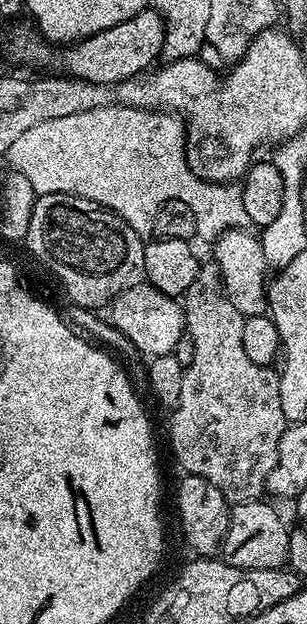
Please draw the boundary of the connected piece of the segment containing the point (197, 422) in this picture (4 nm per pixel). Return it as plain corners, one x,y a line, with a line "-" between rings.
205,261
200,264
198,275
183,294
183,310
185,330
194,342
194,360
185,368
183,390
179,393
179,401
172,408
169,443
173,446
173,455
182,467
182,472
211,481
211,485
215,485
215,489
219,489
225,499
233,503
261,499
266,490
267,477
271,469
275,469
279,440
287,426
283,401
279,397
281,376
271,367
255,365
255,361
247,357
243,350
245,316
225,296
216,263

